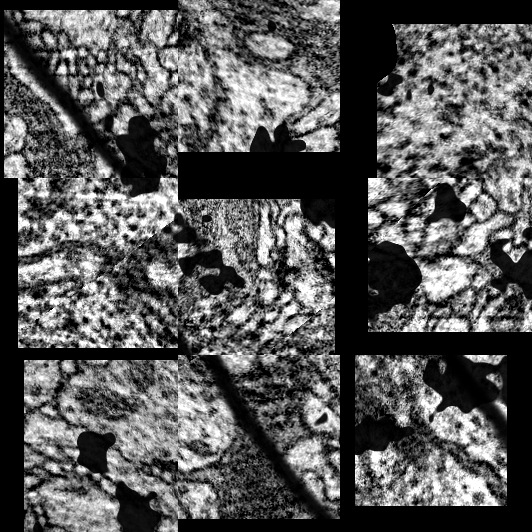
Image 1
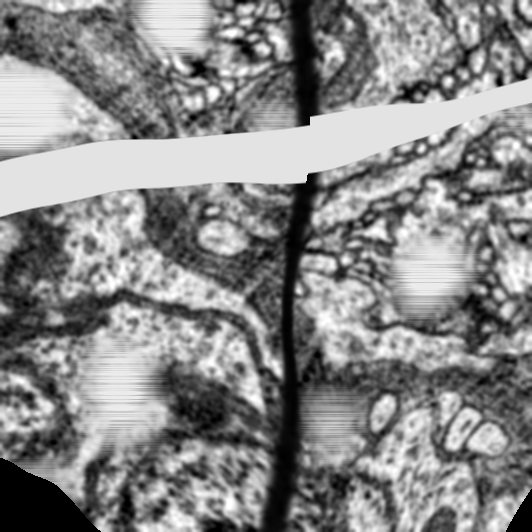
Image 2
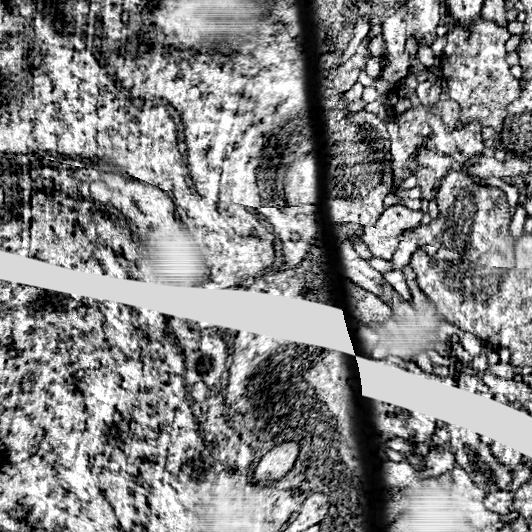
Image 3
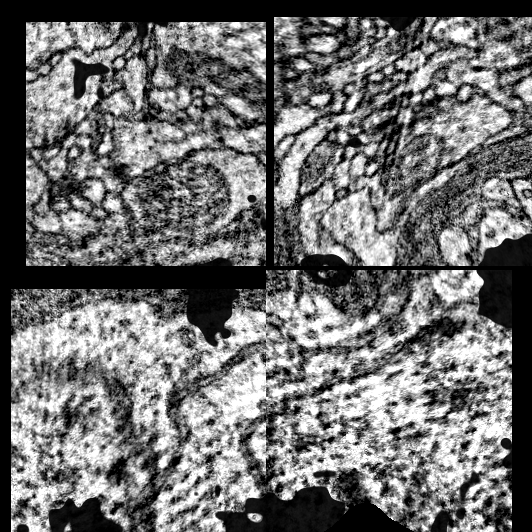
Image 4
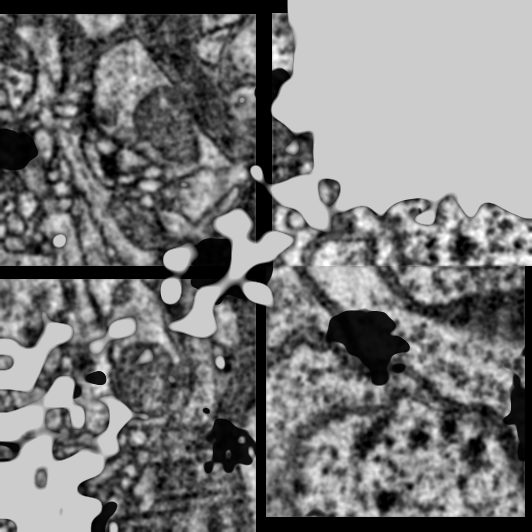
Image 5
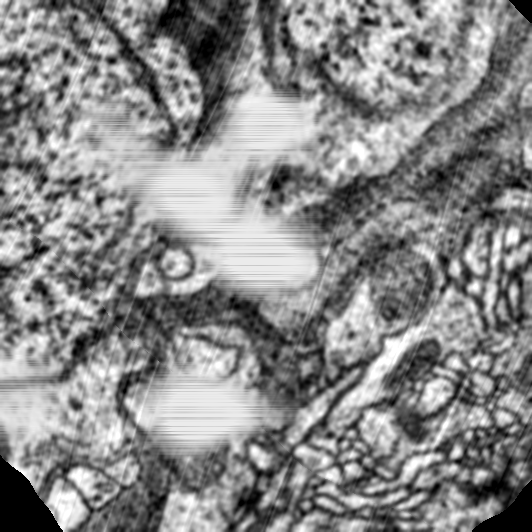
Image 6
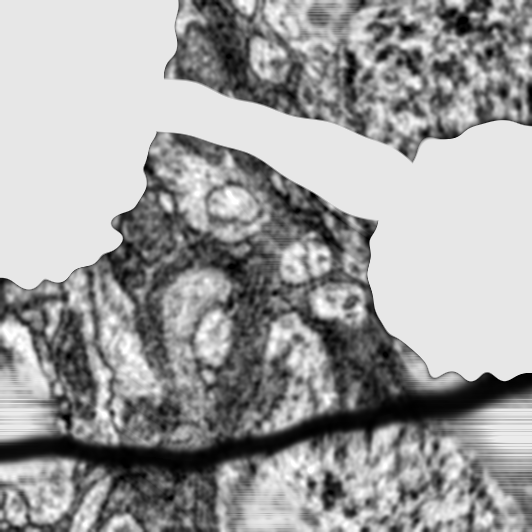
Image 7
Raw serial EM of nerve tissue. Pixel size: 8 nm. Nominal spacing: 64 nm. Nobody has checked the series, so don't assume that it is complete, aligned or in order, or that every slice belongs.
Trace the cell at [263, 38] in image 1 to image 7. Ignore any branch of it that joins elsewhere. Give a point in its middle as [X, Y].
[268, 59]

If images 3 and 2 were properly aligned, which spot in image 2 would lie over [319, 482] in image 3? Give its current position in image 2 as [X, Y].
[436, 385]

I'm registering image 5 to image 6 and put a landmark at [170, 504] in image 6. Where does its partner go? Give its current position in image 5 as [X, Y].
[150, 68]

